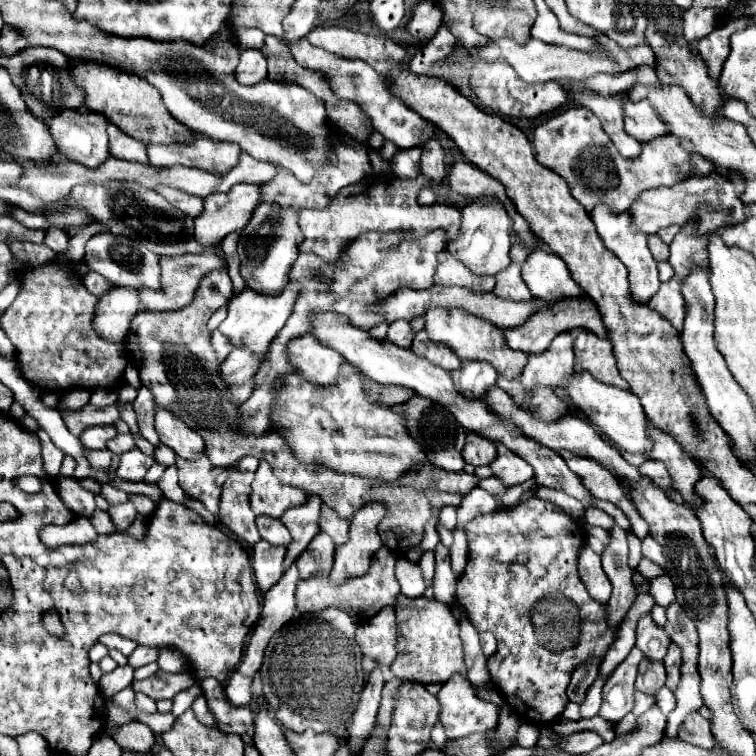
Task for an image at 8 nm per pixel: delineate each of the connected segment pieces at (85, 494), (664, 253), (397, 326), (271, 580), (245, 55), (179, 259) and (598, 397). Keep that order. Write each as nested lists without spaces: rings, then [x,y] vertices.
[[[59,478],[56,482],[58,496],[76,514],[90,517],[96,509],[95,495],[83,489],[72,478]]]
[[[658,235],[648,237],[648,247],[650,247],[656,261],[666,261],[668,259],[668,245],[662,243],[662,239]]]
[[[398,319],[388,327],[388,341],[390,343],[394,343],[402,349],[408,349],[412,339],[414,339],[414,331],[406,319]]]
[[[258,541],[252,547],[252,567],[262,593],[268,591],[268,587],[272,587],[284,573],[282,569],[284,555],[286,555],[284,547],[274,547],[268,541]]]
[[[246,49],[240,53],[240,63],[236,67],[236,81],[240,85],[256,85],[268,77],[266,73],[266,57],[262,51]]]
[[[208,251],[204,255],[192,255],[192,253],[186,253],[186,255],[172,255],[172,257],[162,257],[160,259],[160,267],[162,267],[162,279],[160,279],[160,285],[162,289],[156,291],[156,297],[158,299],[148,299],[148,291],[138,291],[140,293],[140,301],[144,303],[144,309],[148,311],[178,311],[180,305],[188,305],[194,297],[194,291],[200,283],[200,279],[210,273],[210,271],[216,271],[216,269],[222,269],[226,265],[226,261],[214,253],[214,251]]]
[[[586,371],[574,373],[566,385],[566,391],[568,391],[572,403],[578,409],[582,409],[586,413],[586,417],[614,441],[614,445],[618,445],[620,449],[624,449],[628,453],[648,455],[648,451],[652,449],[652,441],[648,439],[648,433],[646,433],[646,415],[644,415],[644,407],[640,405],[640,399],[636,395],[632,395],[632,391],[604,385]]]

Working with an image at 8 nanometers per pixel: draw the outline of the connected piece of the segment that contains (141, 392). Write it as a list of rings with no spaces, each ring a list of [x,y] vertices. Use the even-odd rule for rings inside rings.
[[[140,387],[138,389],[138,397],[136,397],[136,401],[132,405],[134,405],[134,411],[136,411],[136,421],[138,421],[142,437],[146,437],[154,447],[158,447],[160,439],[158,439],[156,429],[154,429],[156,403],[154,403],[152,393],[146,387]]]

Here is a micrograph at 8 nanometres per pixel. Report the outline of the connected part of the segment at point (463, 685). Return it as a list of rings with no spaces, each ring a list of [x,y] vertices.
[[[452,675],[440,689],[438,693],[438,701],[440,701],[440,721],[446,729],[446,737],[448,739],[460,739],[472,733],[484,733],[490,731],[498,725],[498,713],[500,707],[494,703],[488,703],[484,699],[480,699],[472,687],[472,683],[464,677],[464,675]]]

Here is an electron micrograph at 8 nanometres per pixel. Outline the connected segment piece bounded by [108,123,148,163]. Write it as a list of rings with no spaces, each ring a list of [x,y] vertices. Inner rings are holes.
[[[108,125],[108,135],[110,135],[110,151],[116,159],[126,159],[126,161],[140,161],[148,163],[146,155],[146,145],[140,143],[134,137],[128,137],[124,131],[120,131],[116,125]]]

